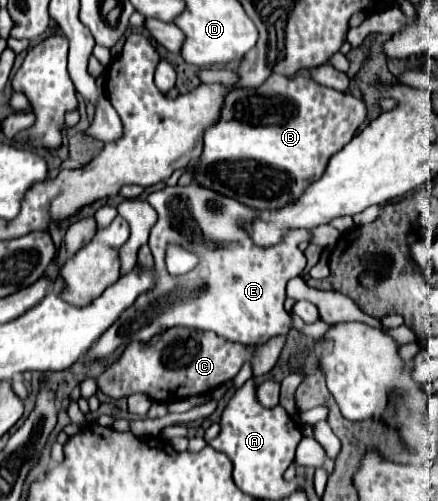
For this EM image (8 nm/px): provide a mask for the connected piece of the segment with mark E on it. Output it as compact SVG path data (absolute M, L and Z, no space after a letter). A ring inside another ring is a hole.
M175 185L153 191L147 201L159 215L149 235L155 265L165 265L165 245L169 245L169 241L181 241L183 245L189 245L189 249L197 249L197 253L201 253L201 263L185 277L161 277L161 289L139 297L137 305L127 309L121 315L121 321L101 335L101 341L97 341L83 357L85 365L109 357L125 343L125 337L129 335L125 331L131 331L133 341L149 341L155 335L181 325L213 331L219 337L245 347L257 347L277 335L287 335L291 317L283 309L285 285L305 269L305 255L297 245L310 241L309 231L293 229L281 245L275 245L273 249L253 249L245 233L237 229L237 217L253 217L257 211L237 201L229 201L229 197L217 197L217 193L209 193L209 189L197 189L197 185Z

